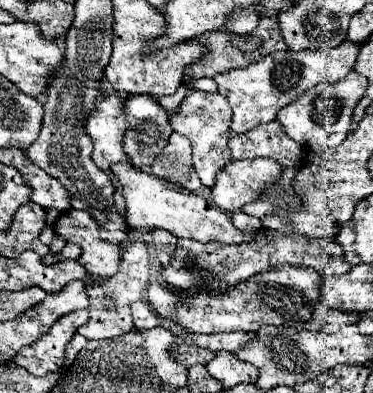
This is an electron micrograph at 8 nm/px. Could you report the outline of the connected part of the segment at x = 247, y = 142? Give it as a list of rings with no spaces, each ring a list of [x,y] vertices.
[[[277,121],[257,125],[249,133],[233,135],[229,139],[229,149],[233,159],[273,157],[281,161],[283,167],[297,167],[305,163],[305,149],[297,141],[287,137]]]

